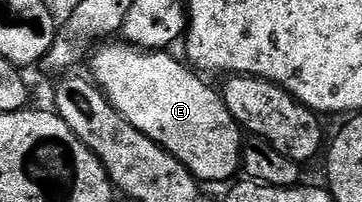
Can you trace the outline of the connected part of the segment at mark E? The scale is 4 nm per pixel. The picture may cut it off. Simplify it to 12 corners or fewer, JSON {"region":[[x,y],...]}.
{"region":[[100,45],[90,73],[200,183],[230,183],[245,134],[170,53]]}

